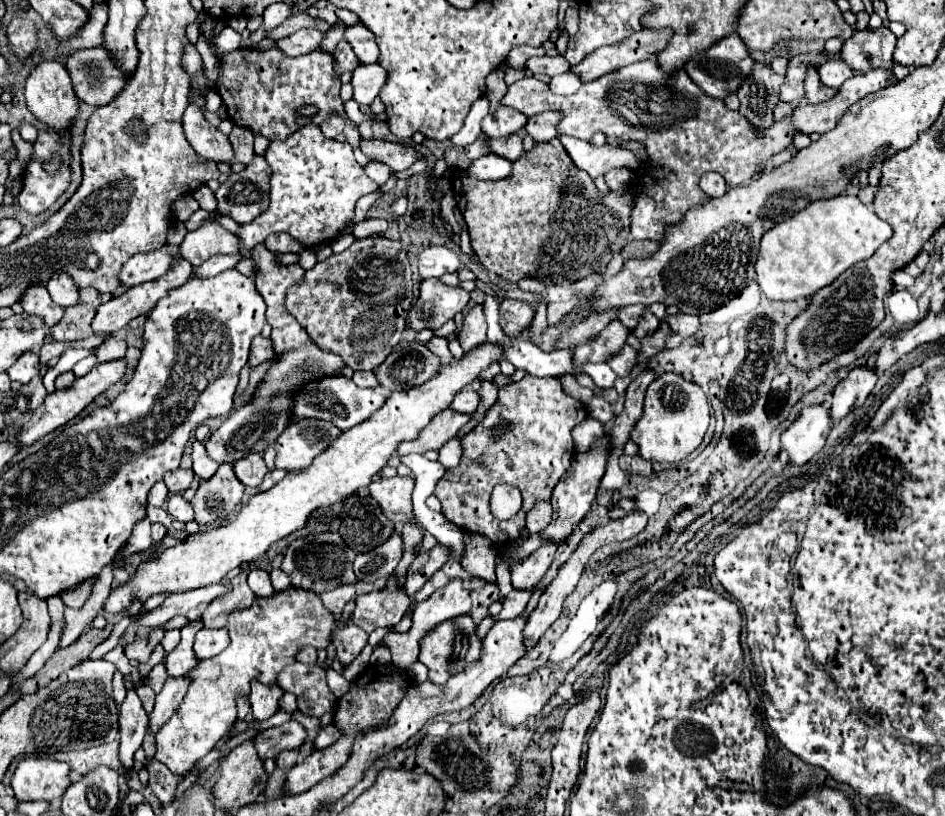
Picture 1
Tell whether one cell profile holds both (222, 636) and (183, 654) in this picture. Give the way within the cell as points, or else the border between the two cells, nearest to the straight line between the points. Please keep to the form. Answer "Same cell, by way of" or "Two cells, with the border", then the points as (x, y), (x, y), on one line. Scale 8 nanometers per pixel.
Two cells, with the border (200, 661), (195, 656), (193, 644), (195, 634), (197, 634), (197, 632), (204, 627)

